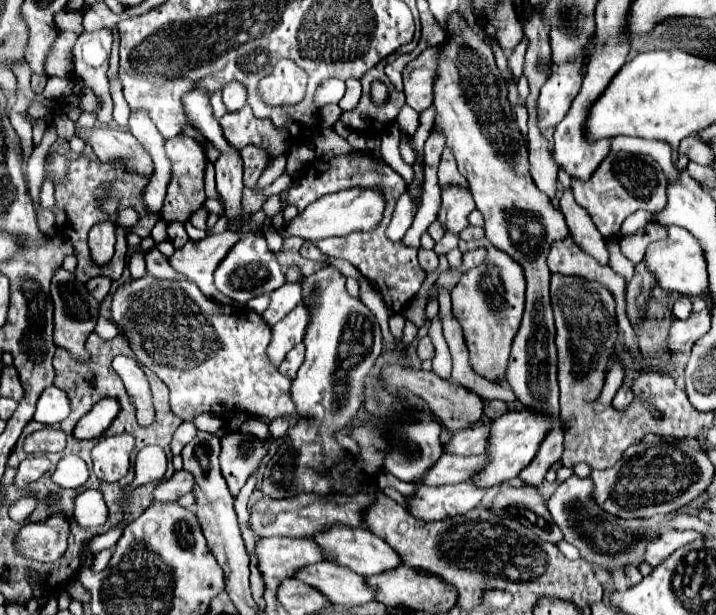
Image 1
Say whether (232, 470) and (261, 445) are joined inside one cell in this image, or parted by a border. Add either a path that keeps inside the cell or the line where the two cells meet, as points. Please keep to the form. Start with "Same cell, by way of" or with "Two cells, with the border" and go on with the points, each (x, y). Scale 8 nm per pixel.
Same cell, by way of (242, 468)

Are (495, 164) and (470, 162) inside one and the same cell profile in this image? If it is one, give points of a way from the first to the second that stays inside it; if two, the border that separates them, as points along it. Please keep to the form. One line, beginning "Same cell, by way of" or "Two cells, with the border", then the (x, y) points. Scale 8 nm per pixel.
Same cell, by way of (482, 160)

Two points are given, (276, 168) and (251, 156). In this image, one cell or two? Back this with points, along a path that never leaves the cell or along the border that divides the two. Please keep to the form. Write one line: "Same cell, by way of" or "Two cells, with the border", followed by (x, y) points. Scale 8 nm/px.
Two cells, with the border (256, 188), (257, 180), (259, 180), (261, 174), (265, 171), (265, 168), (269, 166), (271, 158)

